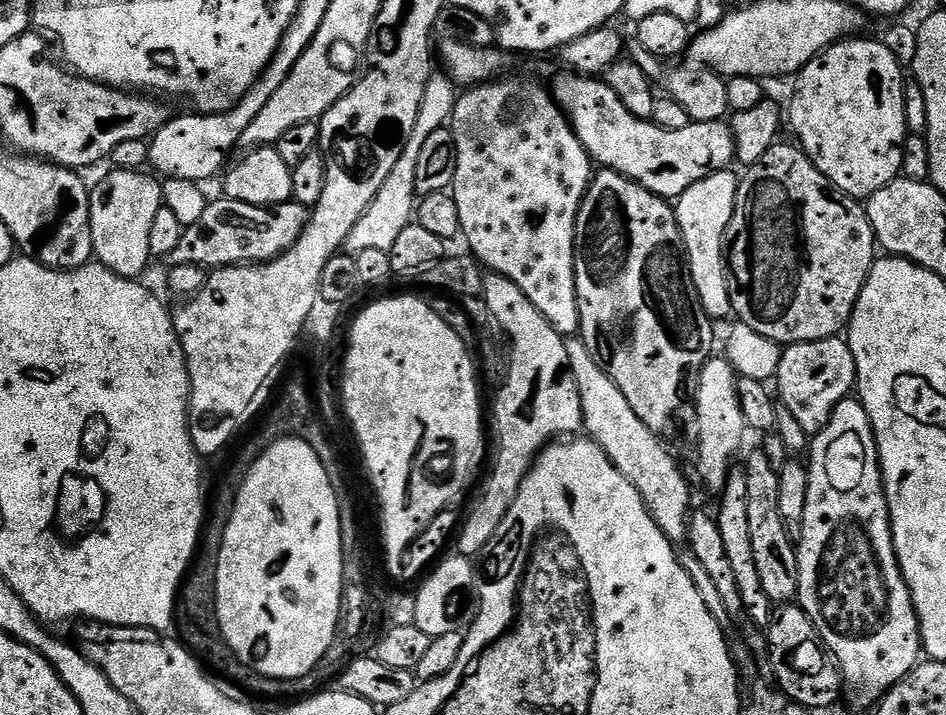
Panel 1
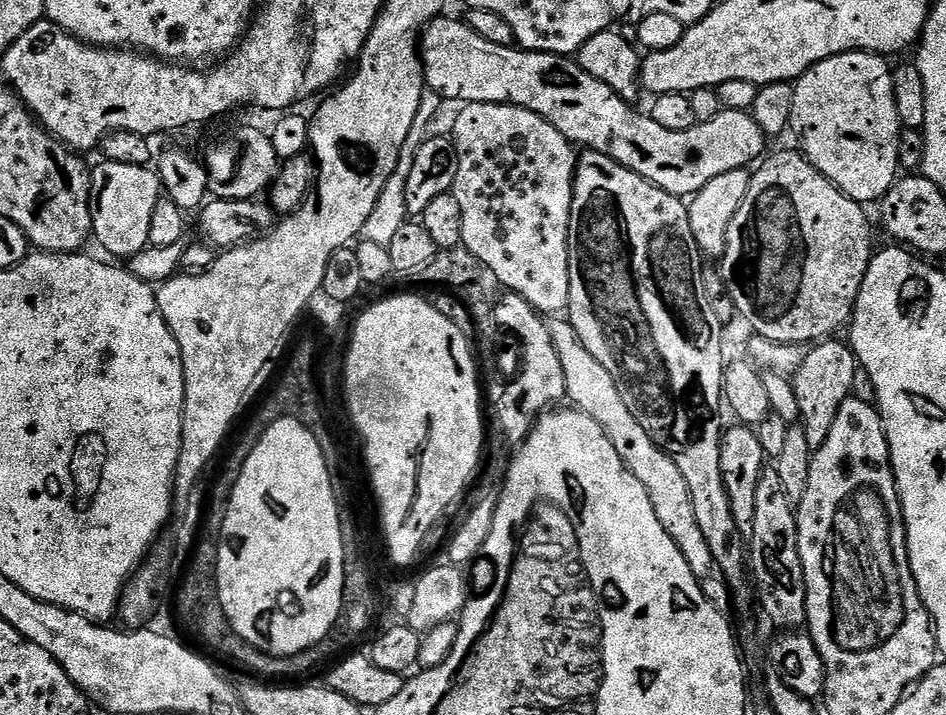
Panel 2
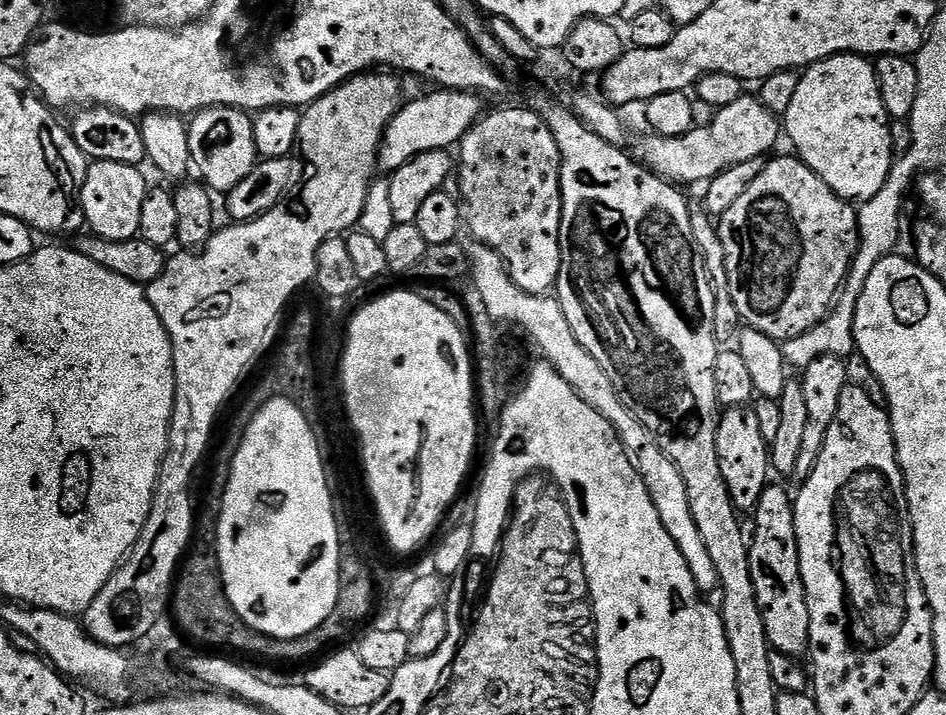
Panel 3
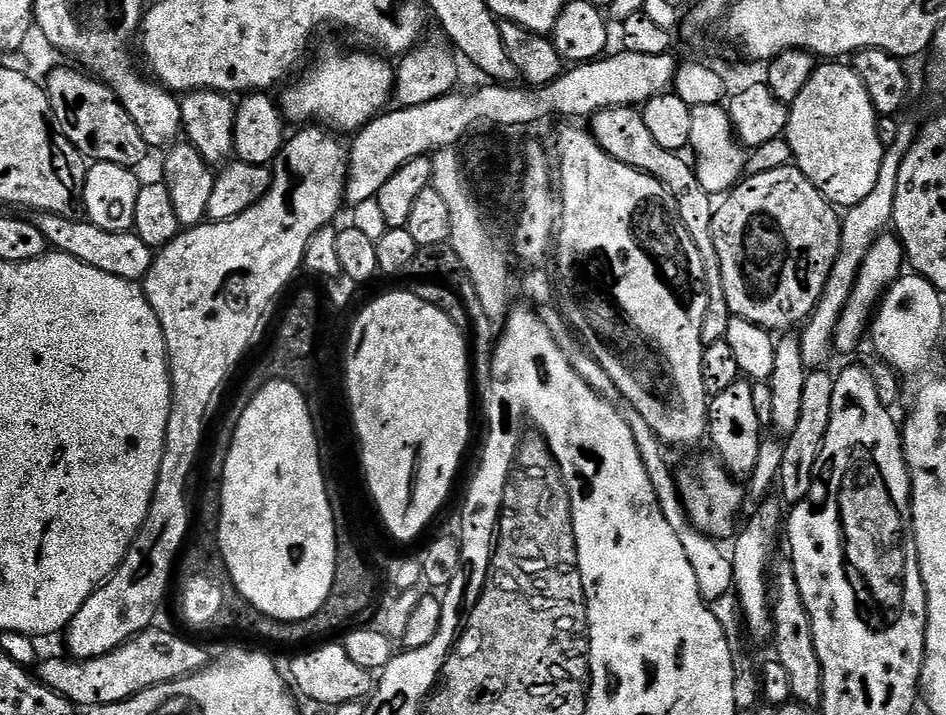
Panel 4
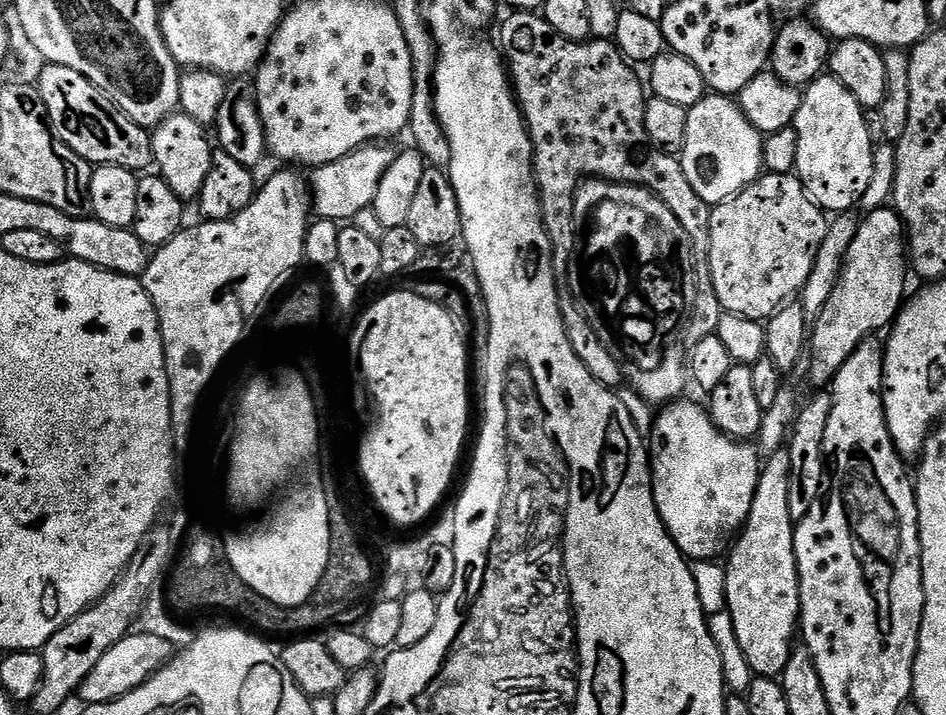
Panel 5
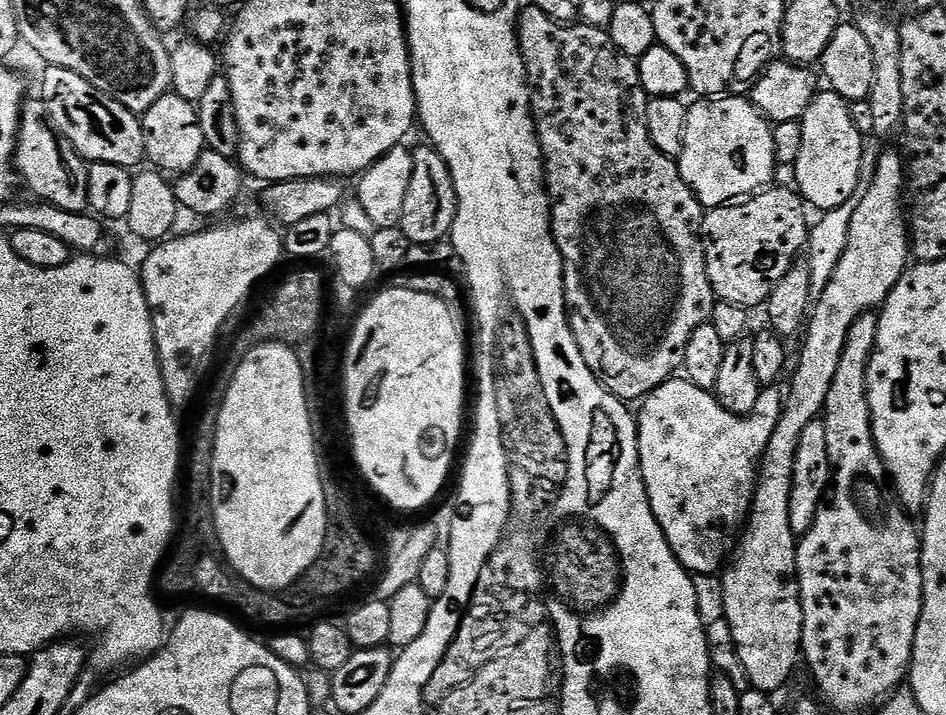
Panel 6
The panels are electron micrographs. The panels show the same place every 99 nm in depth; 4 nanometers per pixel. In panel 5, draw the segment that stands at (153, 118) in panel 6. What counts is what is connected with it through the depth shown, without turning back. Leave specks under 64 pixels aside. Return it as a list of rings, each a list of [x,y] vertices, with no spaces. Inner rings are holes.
[[[177,110],[151,129],[150,135],[155,171],[166,182],[166,186],[170,186],[174,194],[178,194],[180,200],[195,201],[206,182],[206,174],[210,174],[212,165],[214,144],[210,139],[209,129],[194,122],[194,118],[190,118],[186,113]]]

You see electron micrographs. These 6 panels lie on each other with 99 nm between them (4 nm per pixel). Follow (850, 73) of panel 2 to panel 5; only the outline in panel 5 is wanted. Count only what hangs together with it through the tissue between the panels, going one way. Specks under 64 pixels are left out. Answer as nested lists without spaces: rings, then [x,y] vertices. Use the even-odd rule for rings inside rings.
[[[821,74],[803,89],[800,97],[800,109],[794,121],[798,134],[798,162],[795,175],[799,176],[804,189],[812,197],[813,202],[825,213],[848,212],[859,205],[862,194],[870,186],[870,174],[874,174],[874,141],[870,138],[870,130],[864,117],[866,109],[838,82],[831,74]]]

